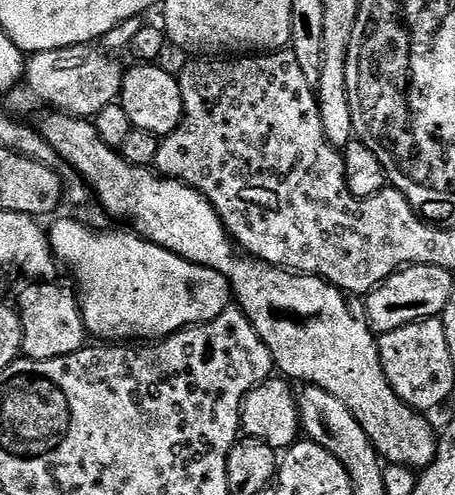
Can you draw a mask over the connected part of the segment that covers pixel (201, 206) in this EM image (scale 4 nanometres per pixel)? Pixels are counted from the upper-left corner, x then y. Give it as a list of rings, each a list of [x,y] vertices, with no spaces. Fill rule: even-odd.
[[[48,114],[44,120],[44,125],[39,125],[38,131],[41,136],[46,138],[46,142],[60,157],[61,161],[71,171],[77,172],[81,176],[84,183],[88,185],[89,189],[100,199],[100,204],[112,216],[117,216],[120,220],[133,220],[136,223],[135,231],[144,239],[149,240],[152,244],[162,246],[166,250],[170,250],[174,254],[178,254],[182,258],[186,258],[190,262],[194,262],[198,266],[206,266],[210,270],[214,270],[218,274],[222,274],[228,279],[228,287],[232,289],[232,295],[235,303],[238,305],[241,312],[246,314],[246,318],[254,326],[256,333],[262,338],[262,342],[266,342],[266,346],[272,355],[273,365],[277,369],[280,368],[285,377],[289,381],[297,382],[304,386],[311,386],[313,388],[321,388],[330,394],[334,394],[334,398],[338,398],[338,402],[342,402],[342,406],[346,406],[346,410],[350,410],[350,414],[354,414],[354,418],[358,418],[358,422],[362,426],[362,430],[366,430],[366,434],[370,438],[370,442],[376,447],[376,452],[380,455],[381,461],[388,464],[397,464],[398,466],[406,466],[413,470],[423,470],[432,465],[436,457],[436,449],[438,447],[438,432],[432,429],[432,424],[428,421],[427,415],[421,414],[416,409],[410,407],[408,404],[402,402],[402,398],[398,398],[398,394],[394,394],[394,390],[388,384],[386,374],[380,365],[380,345],[378,343],[377,333],[372,331],[372,327],[368,325],[368,314],[364,310],[364,305],[359,299],[349,298],[345,293],[341,292],[339,288],[329,284],[328,281],[320,279],[318,276],[310,276],[302,272],[289,272],[287,268],[275,268],[273,264],[268,264],[264,260],[255,259],[247,254],[239,254],[240,256],[232,256],[232,248],[234,249],[234,241],[229,236],[224,223],[220,221],[220,216],[214,210],[212,204],[202,195],[197,188],[191,188],[189,184],[183,184],[180,180],[169,180],[167,176],[157,174],[151,167],[139,168],[133,164],[125,162],[124,157],[120,155],[117,149],[106,146],[106,142],[102,142],[102,138],[96,133],[95,123],[88,118],[77,118],[67,114]]]

